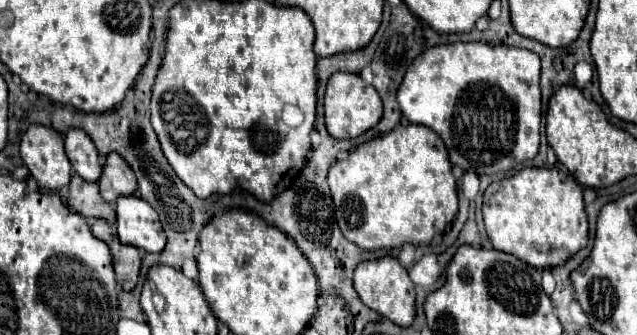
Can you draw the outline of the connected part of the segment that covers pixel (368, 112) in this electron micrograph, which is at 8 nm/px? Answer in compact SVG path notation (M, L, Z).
M337 72L333 74L333 78L329 78L327 88L325 88L323 108L325 108L327 132L339 140L361 136L369 128L373 128L383 114L383 104L375 88L365 86L365 82L357 74L345 74L345 72Z

